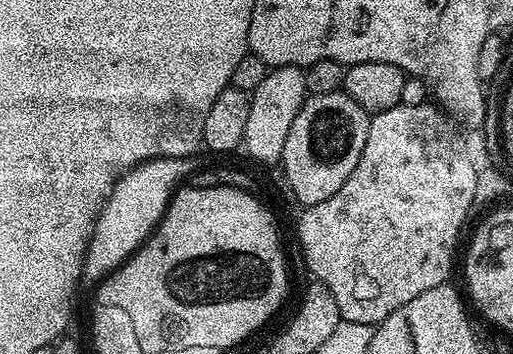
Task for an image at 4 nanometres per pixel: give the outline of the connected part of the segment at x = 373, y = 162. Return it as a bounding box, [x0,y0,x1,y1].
[299,104,481,326]

